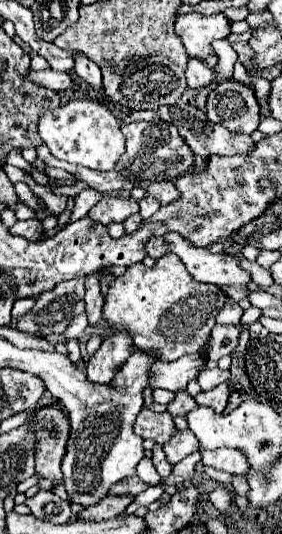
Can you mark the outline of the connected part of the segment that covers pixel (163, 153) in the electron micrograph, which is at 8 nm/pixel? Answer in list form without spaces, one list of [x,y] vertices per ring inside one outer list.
[[[159,119],[153,121],[141,121],[141,123],[131,123],[127,127],[121,127],[121,133],[127,139],[123,159],[115,165],[115,171],[91,171],[82,165],[73,165],[53,157],[47,145],[41,145],[37,149],[37,155],[43,157],[43,161],[50,167],[61,168],[71,175],[75,175],[79,181],[85,181],[89,187],[99,189],[99,191],[131,191],[133,187],[147,187],[151,181],[157,179],[177,179],[179,175],[187,173],[187,169],[193,167],[193,153],[187,147],[187,143],[181,139],[177,133],[177,127],[171,123],[161,123]]]

